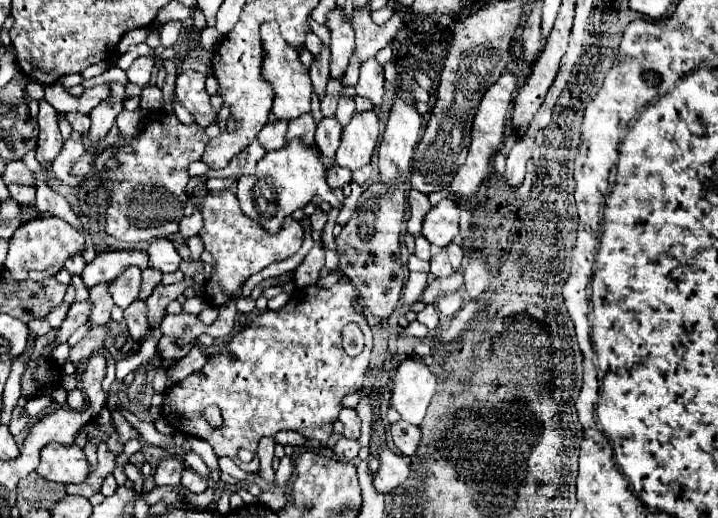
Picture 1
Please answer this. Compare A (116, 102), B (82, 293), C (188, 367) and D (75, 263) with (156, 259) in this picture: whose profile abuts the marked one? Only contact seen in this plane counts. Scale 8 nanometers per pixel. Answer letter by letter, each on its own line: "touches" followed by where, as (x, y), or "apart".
A: apart
B: apart
C: apart
D: apart

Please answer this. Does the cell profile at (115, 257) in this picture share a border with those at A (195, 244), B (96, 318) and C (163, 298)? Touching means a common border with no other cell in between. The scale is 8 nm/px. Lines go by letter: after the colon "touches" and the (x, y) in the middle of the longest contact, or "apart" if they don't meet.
A: apart
B: touches (98, 284)
C: apart

